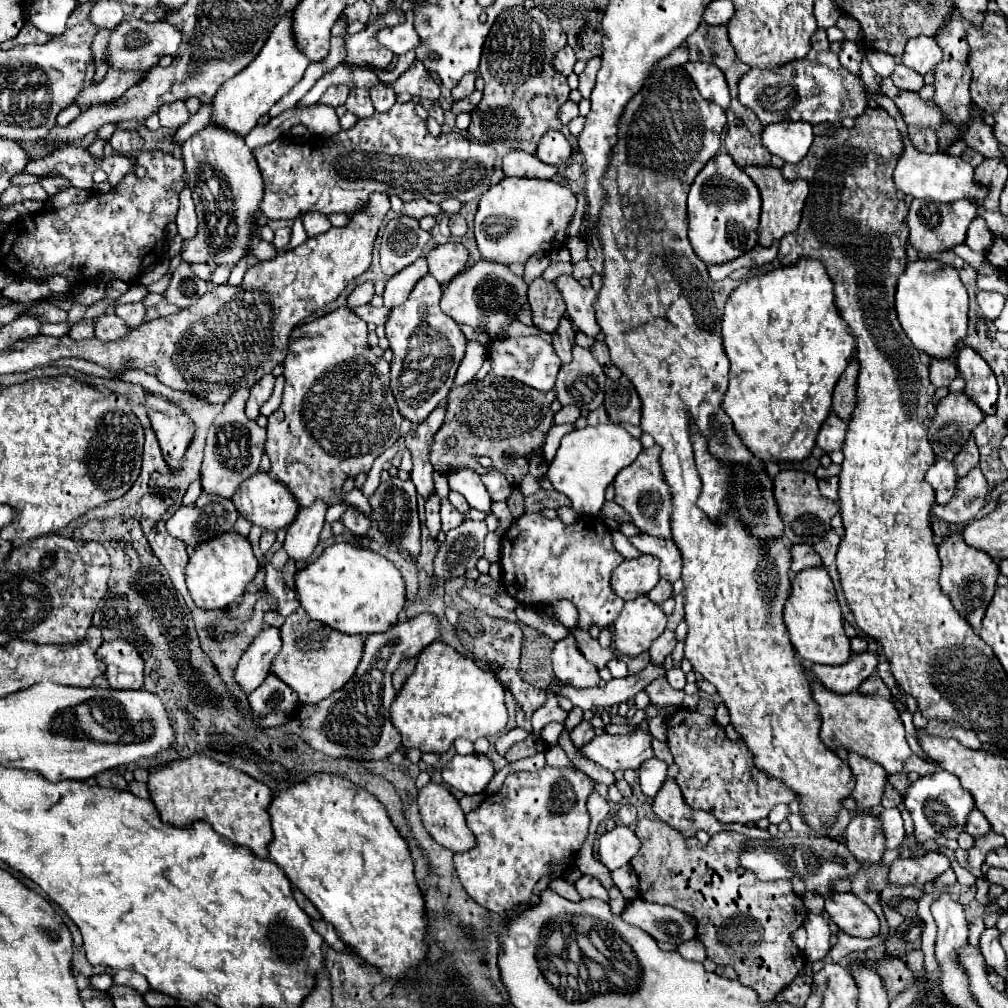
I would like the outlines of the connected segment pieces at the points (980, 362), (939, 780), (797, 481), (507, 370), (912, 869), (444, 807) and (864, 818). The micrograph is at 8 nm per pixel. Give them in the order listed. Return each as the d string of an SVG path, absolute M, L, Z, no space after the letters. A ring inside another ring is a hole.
M968 345L956 357L956 365L960 375L966 381L964 393L986 413L996 413L996 399L998 399L998 385L992 369L988 363Z
M936 769L936 773L920 777L918 781L914 781L908 787L908 793L904 795L904 805L912 815L914 835L918 837L918 843L924 843L924 841L936 839L938 835L946 835L950 839L956 839L966 823L968 813L974 807L974 801L972 801L972 795L960 785L958 777L954 777L952 773L948 773L944 769ZM928 801L938 801L938 803L942 803L942 807L930 809Z
M796 469L780 471L774 477L774 497L778 501L778 509L784 521L784 537L790 543L808 543L808 545L818 543L822 537L828 535L830 521L840 511L834 501L822 497L814 473L806 471L796 471Z
M506 337L502 341L492 341L488 345L488 355L492 359L492 373L498 377L510 377L520 383L526 383L538 391L552 391L554 381L560 369L560 359L554 353L552 343L546 343L540 337Z
M926 853L922 857L896 859L890 865L890 881L894 885L916 885L922 887L928 881L934 881L950 867L950 859L942 853Z
M432 781L422 787L418 791L418 809L426 831L442 847L458 853L476 845L458 799L446 787Z
M872 813L854 815L846 829L846 847L862 863L880 861L886 851L884 833L880 833L880 817Z

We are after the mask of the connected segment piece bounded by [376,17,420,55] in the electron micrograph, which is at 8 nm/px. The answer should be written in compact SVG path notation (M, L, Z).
M408 17L406 23L378 29L376 39L380 41L380 45L386 45L386 49L390 49L394 55L402 55L402 53L416 49L420 45L420 39L418 39L418 35L412 27L410 17Z

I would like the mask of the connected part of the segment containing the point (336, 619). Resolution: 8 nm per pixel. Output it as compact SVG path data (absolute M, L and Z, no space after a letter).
M334 543L320 557L300 569L294 577L300 605L310 619L330 625L342 633L382 633L396 623L404 607L404 579L382 555L350 543Z

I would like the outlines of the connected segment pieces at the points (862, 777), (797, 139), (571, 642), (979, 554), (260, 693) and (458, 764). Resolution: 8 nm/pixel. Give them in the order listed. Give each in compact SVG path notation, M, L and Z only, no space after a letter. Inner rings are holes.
M848 753L848 763L856 777L856 787L852 791L852 797L856 799L858 807L872 809L880 805L886 771L880 769L880 765L876 765L874 761L868 761L868 757L862 757L858 753Z
M776 123L764 127L762 143L772 153L782 157L786 163L800 163L812 147L814 131L812 125L800 123Z
M572 635L556 641L552 651L552 667L554 675L564 685L576 685L576 689L586 689L600 683L598 669L590 661L586 661Z
M962 525L956 531L950 531L944 537L944 541L938 545L938 557L942 561L940 587L944 589L944 593L950 595L956 611L974 627L974 631L978 631L982 617L986 613L986 607L994 595L996 579L998 579L1000 571L998 571L996 561L992 557L988 557L988 553L968 547L968 543L964 541L964 529L966 529L966 525Z
M270 673L264 683L248 695L248 701L250 709L262 717L272 711L290 713L298 707L298 695L288 685L284 685L284 681L280 681L274 673Z
M454 755L444 767L442 779L466 795L478 795L488 787L494 773L494 765L486 755Z

